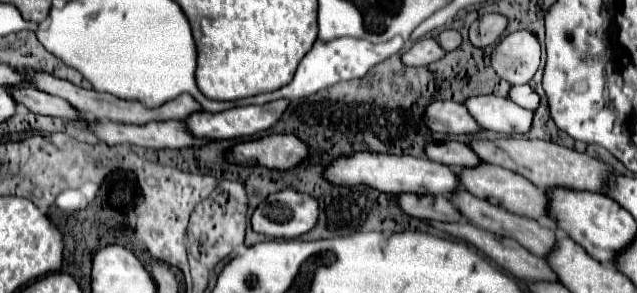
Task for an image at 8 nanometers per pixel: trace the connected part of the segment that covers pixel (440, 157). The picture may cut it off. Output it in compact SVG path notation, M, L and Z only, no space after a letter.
M445 141L445 143L429 143L427 145L427 157L449 165L453 169L469 169L469 167L477 167L481 165L479 155L465 143L457 143L457 141Z

